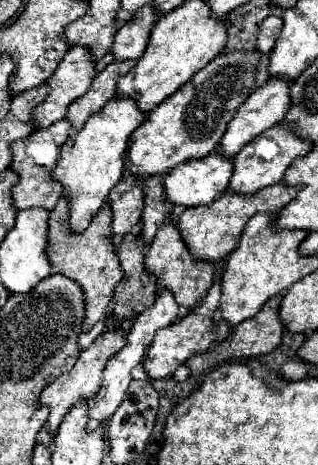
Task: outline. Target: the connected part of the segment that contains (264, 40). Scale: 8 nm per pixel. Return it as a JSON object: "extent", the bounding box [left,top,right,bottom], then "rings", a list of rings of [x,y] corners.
{"extent":[258,16,282,52],"rings":[[[268,16],[262,24],[260,24],[260,32],[258,32],[258,50],[260,52],[270,52],[276,38],[278,38],[278,28],[282,26],[282,18],[278,16]]]}

